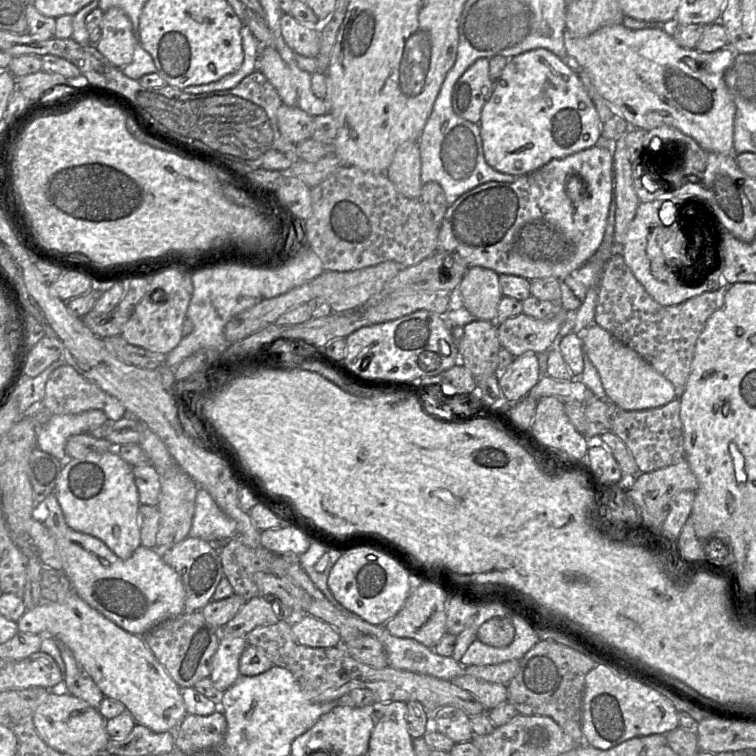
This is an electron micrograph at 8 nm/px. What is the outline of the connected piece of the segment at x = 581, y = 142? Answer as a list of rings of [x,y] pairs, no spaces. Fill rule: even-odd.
[[[545,48],[524,52],[507,61],[490,99],[482,108],[479,127],[487,164],[501,173],[514,176],[530,174],[551,160],[591,148],[601,135],[596,107],[575,68]]]

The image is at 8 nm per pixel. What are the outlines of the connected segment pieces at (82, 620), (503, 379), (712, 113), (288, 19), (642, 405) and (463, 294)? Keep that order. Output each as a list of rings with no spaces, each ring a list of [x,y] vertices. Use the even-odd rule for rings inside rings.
[[[75,591],[70,592],[63,601],[52,602],[41,596],[40,603],[27,609],[17,623],[20,632],[52,636],[67,646],[104,696],[124,704],[136,724],[141,724],[157,733],[175,731],[187,715],[181,688],[155,658],[144,639],[116,625],[87,604]]]
[[[526,352],[516,357],[505,372],[496,374],[503,399],[516,404],[527,396],[541,378],[537,354]]]
[[[673,23],[630,30],[623,24],[617,24],[603,27],[586,37],[578,37],[566,29],[564,45],[568,56],[586,70],[597,92],[623,116],[630,129],[649,131],[666,125],[691,137],[704,151],[733,154],[736,107],[724,76],[736,53],[731,48],[712,53],[683,48],[671,36],[671,25]]]
[[[283,13],[281,31],[285,42],[296,54],[317,57],[320,49],[319,28],[303,25],[291,14]]]
[[[596,323],[581,335],[583,351],[597,369],[608,401],[626,411],[640,411],[664,406],[676,399],[673,384],[658,373],[636,351],[613,337]]]
[[[468,267],[457,289],[457,302],[476,320],[495,322],[502,297],[499,275],[482,267]]]

